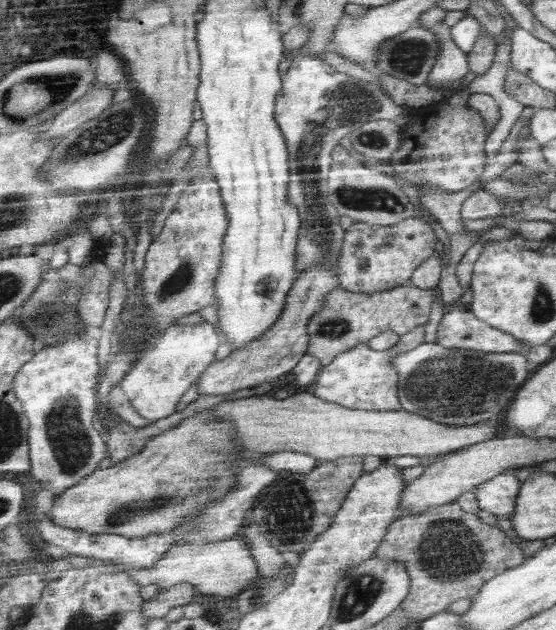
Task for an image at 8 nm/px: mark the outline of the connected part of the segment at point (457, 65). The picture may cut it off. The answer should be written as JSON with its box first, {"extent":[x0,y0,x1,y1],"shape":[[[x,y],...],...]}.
{"extent":[426,22,470,90],"shape":[[[442,22],[434,31],[440,42],[440,54],[437,55],[436,65],[432,67],[426,84],[431,89],[440,90],[441,83],[453,83],[465,77],[470,64],[468,55],[453,41],[448,25]]]}

